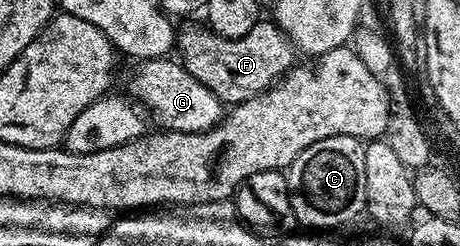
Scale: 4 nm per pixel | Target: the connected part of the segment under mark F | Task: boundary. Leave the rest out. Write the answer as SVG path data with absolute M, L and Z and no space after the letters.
M269 18L258 19L255 26L251 26L251 30L247 30L247 34L243 38L223 38L219 33L213 31L208 26L202 28L181 28L179 35L176 37L176 51L181 51L180 59L185 65L185 69L195 78L199 78L199 82L203 82L203 86L207 86L207 90L211 90L221 100L222 105L232 106L242 104L251 98L263 95L267 89L273 87L290 68L294 67L295 49L290 42L287 33L284 32L279 25Z

